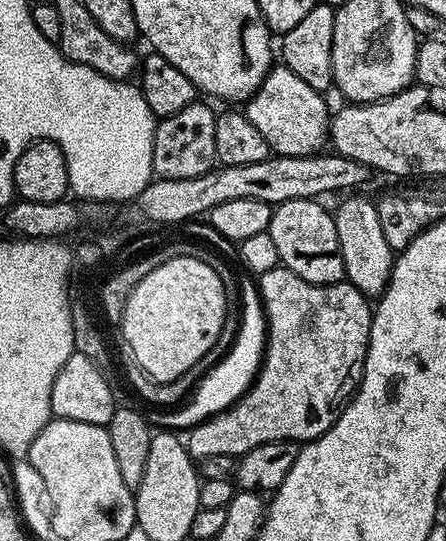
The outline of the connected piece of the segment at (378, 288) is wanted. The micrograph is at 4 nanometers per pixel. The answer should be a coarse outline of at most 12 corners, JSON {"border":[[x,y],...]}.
{"border":[[353,192],[333,214],[347,281],[384,294],[395,251],[376,201]]}

